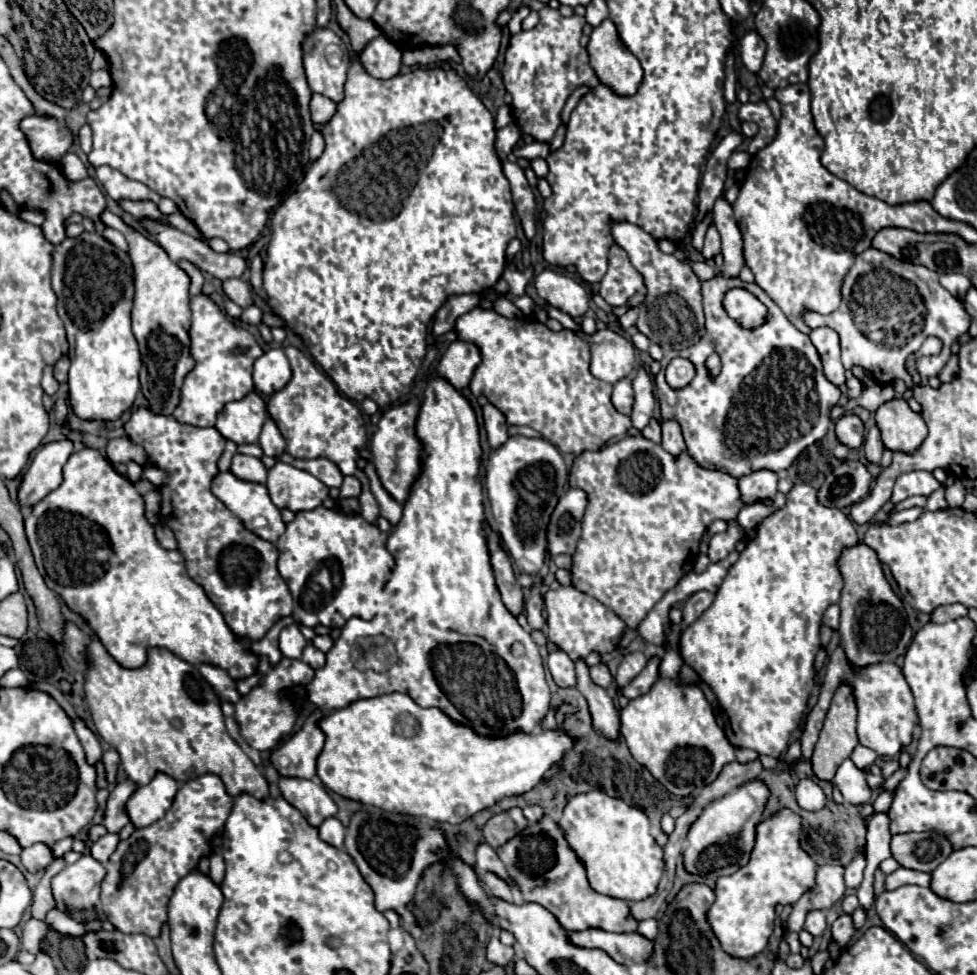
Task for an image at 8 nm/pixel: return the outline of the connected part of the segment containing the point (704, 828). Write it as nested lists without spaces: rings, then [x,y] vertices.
[[[747,782],[735,792],[713,800],[703,808],[699,818],[691,824],[687,834],[687,846],[683,852],[683,866],[689,874],[699,874],[703,878],[717,880],[719,876],[729,876],[737,872],[745,862],[755,842],[755,826],[763,818],[763,808],[767,804],[769,790],[763,782]]]

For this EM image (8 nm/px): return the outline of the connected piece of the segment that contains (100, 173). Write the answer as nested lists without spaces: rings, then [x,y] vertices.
[[[99,166],[97,168],[97,180],[103,186],[105,194],[109,198],[113,198],[115,202],[121,200],[151,200],[151,202],[159,202],[161,196],[157,192],[153,192],[151,188],[147,188],[141,182],[135,182],[127,176],[123,176],[119,170],[111,168],[111,166]]]

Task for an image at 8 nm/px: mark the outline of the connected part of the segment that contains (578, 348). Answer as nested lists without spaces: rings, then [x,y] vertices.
[[[481,306],[469,310],[455,320],[453,330],[459,340],[475,344],[481,352],[481,364],[473,372],[469,390],[475,396],[485,396],[507,420],[507,424],[527,424],[541,432],[545,440],[557,446],[561,452],[581,454],[583,450],[599,450],[607,440],[627,434],[631,428],[631,418],[623,416],[611,404],[613,386],[595,378],[589,372],[589,344],[573,334],[571,330],[553,332],[545,324],[531,318],[503,318],[495,310],[483,310]]]

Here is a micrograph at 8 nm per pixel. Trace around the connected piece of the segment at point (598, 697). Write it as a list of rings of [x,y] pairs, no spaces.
[[[577,660],[575,666],[577,666],[577,690],[587,698],[593,730],[603,738],[617,742],[621,726],[613,698],[607,694],[605,688],[593,684],[593,680],[589,678],[589,668],[583,660]]]

